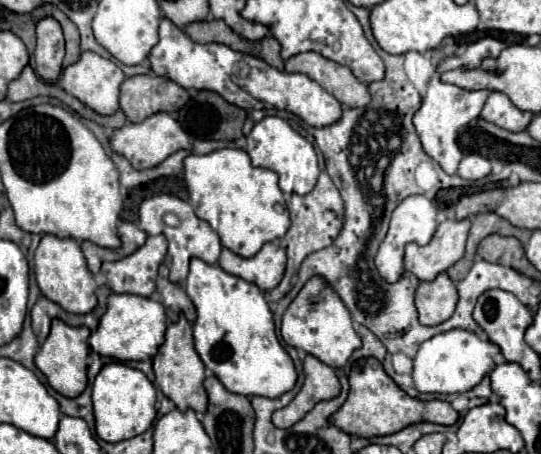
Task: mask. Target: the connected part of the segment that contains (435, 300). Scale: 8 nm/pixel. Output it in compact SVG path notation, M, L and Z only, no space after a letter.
M442 272L432 282L420 282L416 290L418 318L424 326L436 326L448 320L458 304L458 290L454 282Z

